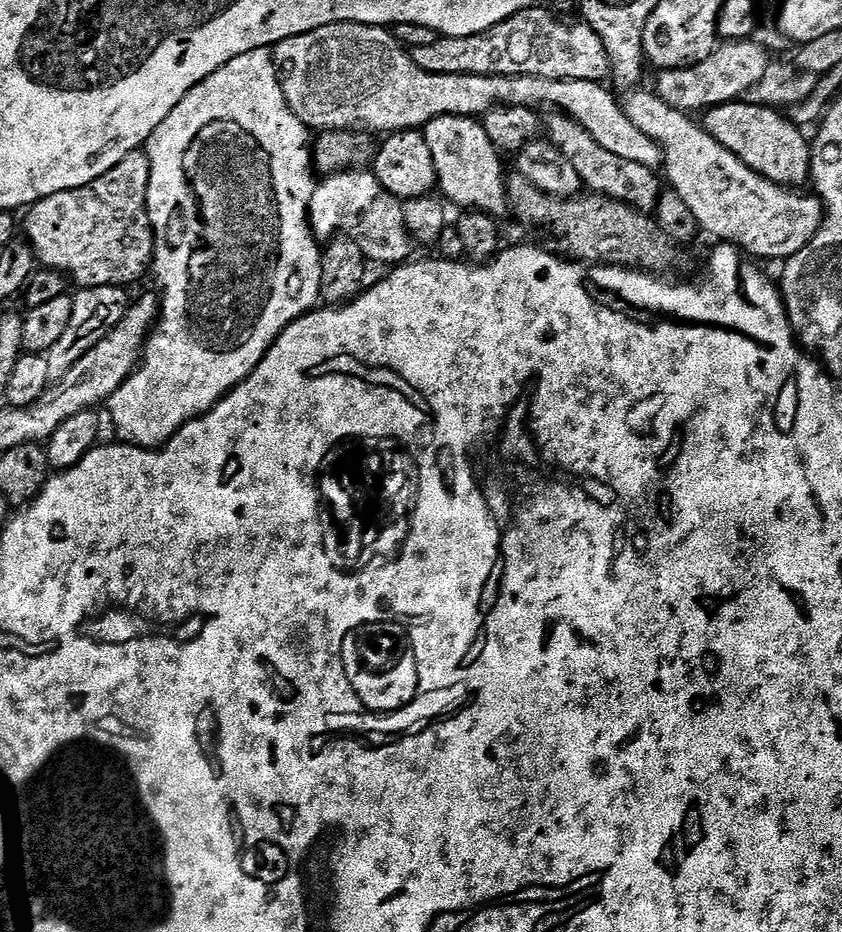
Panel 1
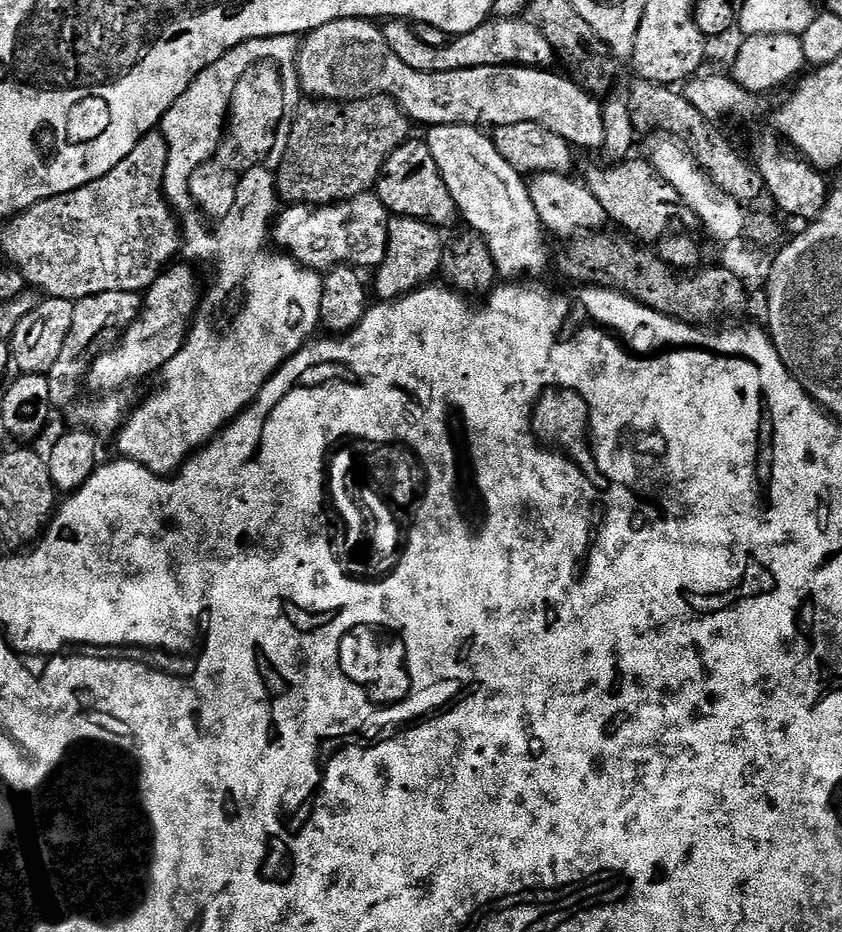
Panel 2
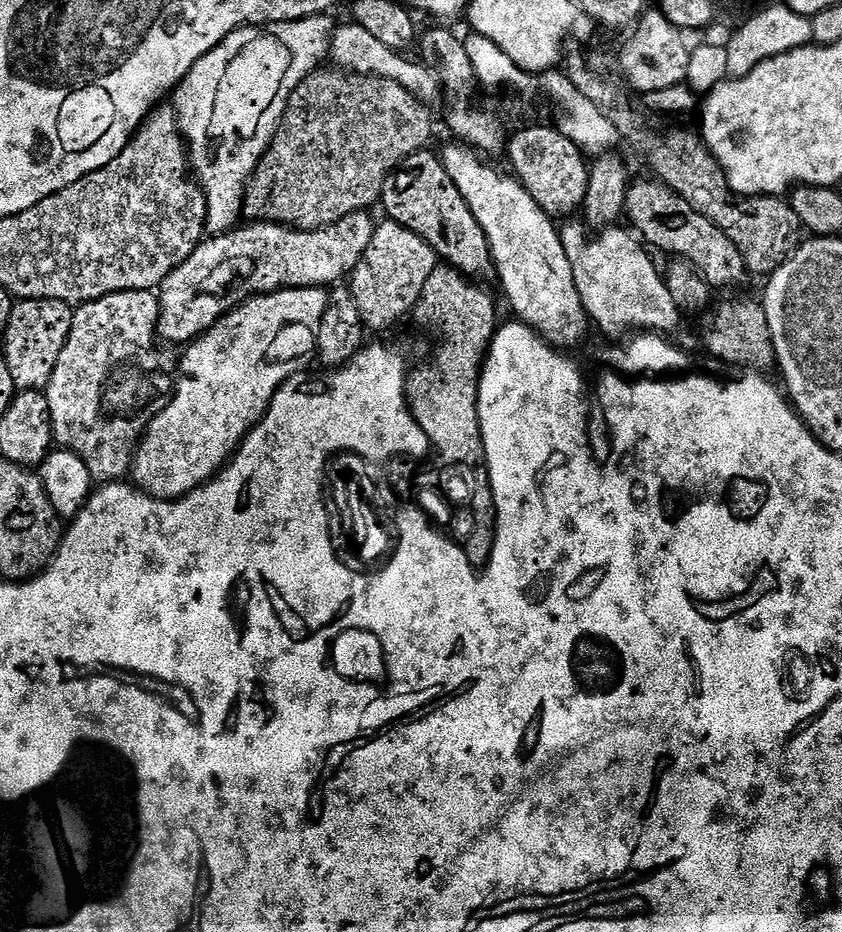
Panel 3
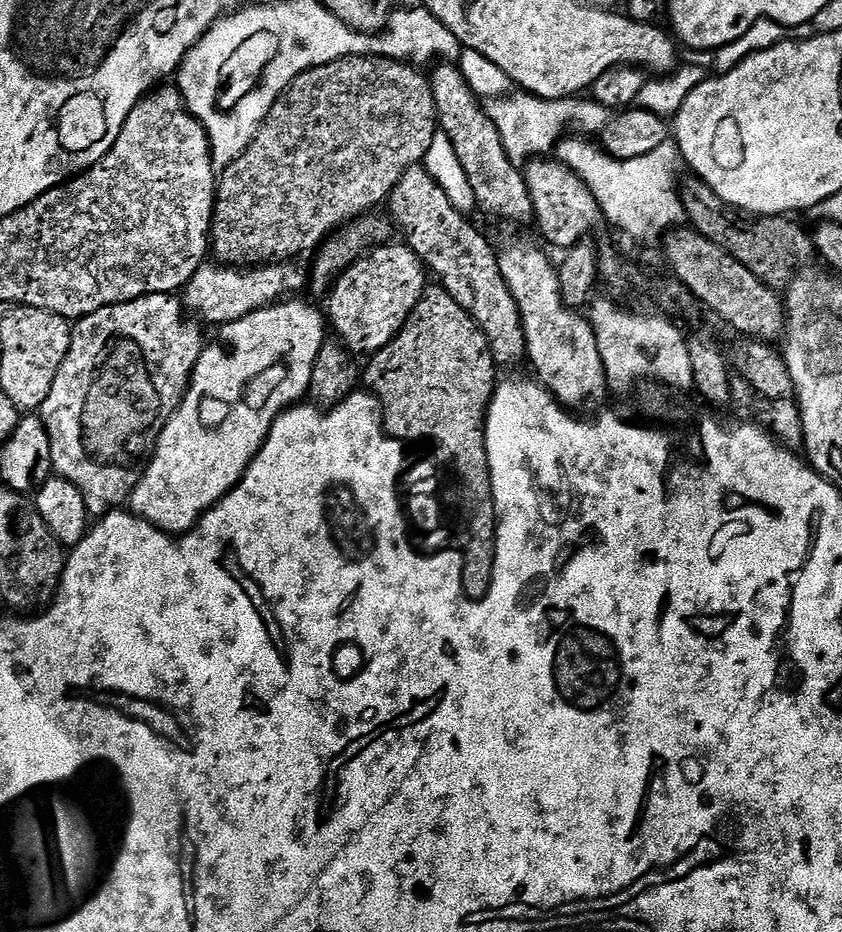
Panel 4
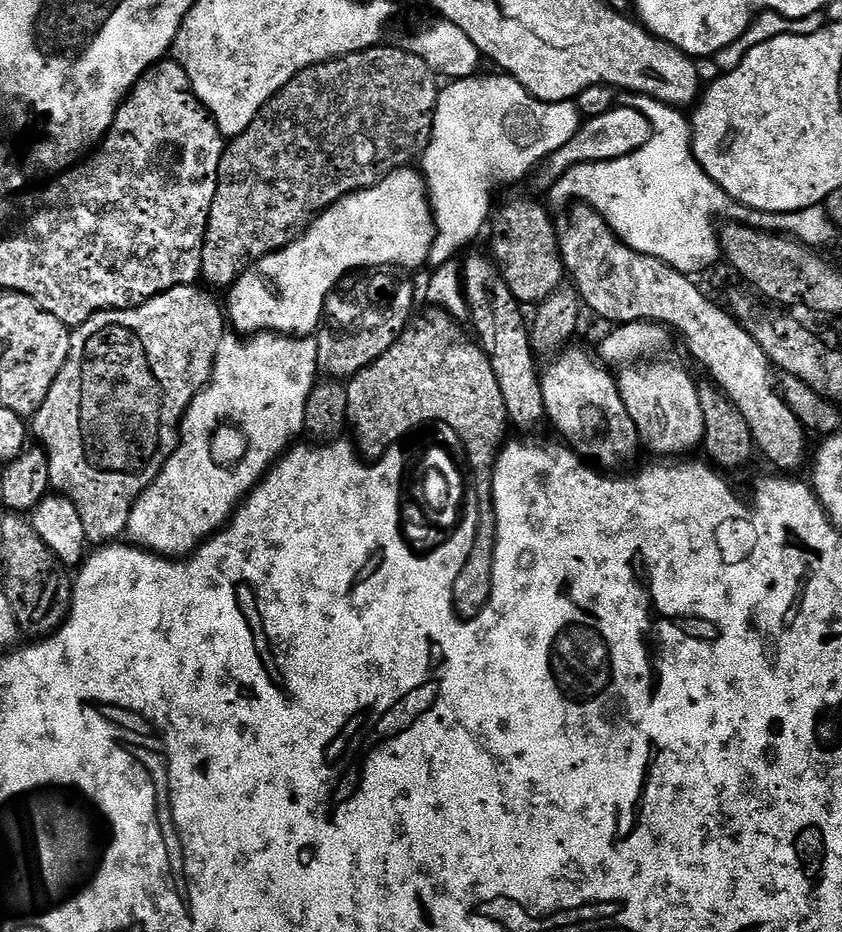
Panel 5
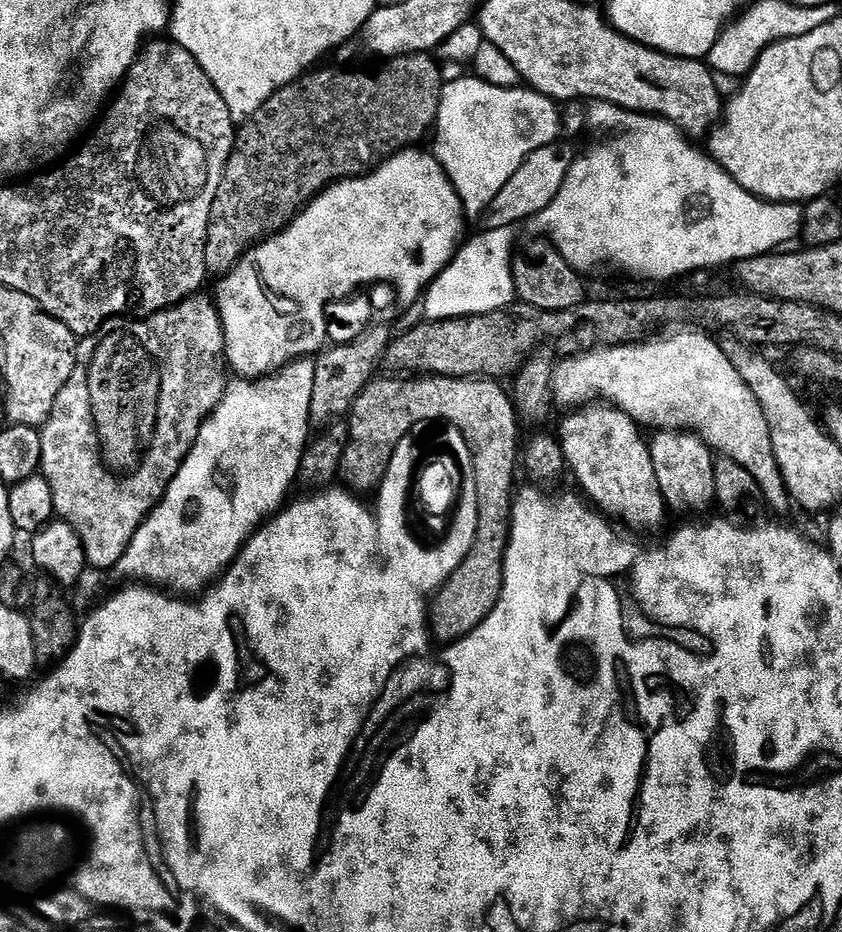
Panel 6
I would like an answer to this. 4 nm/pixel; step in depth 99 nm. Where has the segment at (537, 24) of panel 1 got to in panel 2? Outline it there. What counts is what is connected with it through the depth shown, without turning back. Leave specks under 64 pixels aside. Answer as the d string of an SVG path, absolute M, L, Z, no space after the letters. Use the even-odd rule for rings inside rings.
M392 18L383 25L382 31L390 50L398 54L399 60L410 70L418 70L422 74L442 74L450 70L466 70L478 66L498 66L499 64L520 64L524 68L546 68L551 69L556 60L556 51L546 42L546 34L531 19L528 18L489 18L485 24L470 30L466 34L449 39L442 46L428 46L418 38L413 25L407 20Z

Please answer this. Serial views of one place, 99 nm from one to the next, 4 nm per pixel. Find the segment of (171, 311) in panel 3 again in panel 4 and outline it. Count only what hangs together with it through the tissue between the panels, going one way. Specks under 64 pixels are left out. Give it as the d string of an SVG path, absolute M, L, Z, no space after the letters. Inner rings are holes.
M205 262L183 289L182 300L187 311L205 325L223 326L260 308L267 308L289 294L299 293L296 291L304 284L304 272L296 264L273 262L259 266L225 266L219 262Z

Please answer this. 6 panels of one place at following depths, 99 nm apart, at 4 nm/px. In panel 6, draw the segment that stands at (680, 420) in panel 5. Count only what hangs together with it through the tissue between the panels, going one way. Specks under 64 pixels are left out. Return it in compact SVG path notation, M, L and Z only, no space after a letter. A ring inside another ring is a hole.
M660 430L651 437L650 447L654 474L658 474L658 486L662 490L667 507L692 512L715 501L714 466L716 460L708 443L691 430Z

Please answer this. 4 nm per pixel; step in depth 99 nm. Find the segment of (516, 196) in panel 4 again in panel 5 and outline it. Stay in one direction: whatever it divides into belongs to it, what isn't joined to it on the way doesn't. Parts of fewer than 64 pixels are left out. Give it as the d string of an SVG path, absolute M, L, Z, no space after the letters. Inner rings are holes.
M508 200L499 208L500 205L490 220L494 263L506 286L510 286L510 294L521 305L539 306L559 291L566 280L557 225L554 220L552 224L547 210L536 200Z

